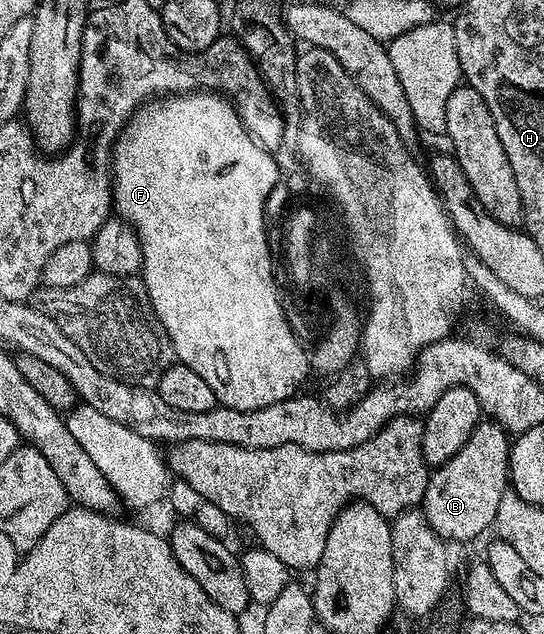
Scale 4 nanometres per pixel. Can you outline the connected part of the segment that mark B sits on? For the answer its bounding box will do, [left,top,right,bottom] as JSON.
[422,419,510,542]

